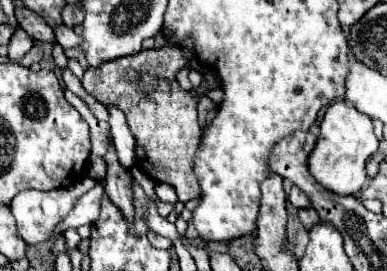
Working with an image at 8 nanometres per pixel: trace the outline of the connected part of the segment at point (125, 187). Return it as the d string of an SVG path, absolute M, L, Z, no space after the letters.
M111 145L111 151L107 151L107 155L103 159L109 165L107 177L105 177L105 193L113 201L113 205L123 213L129 227L133 227L133 223L135 223L135 217L133 217L135 215L133 213L133 189L131 189L133 179L125 171L125 167L121 167L121 163L117 161L113 145Z

